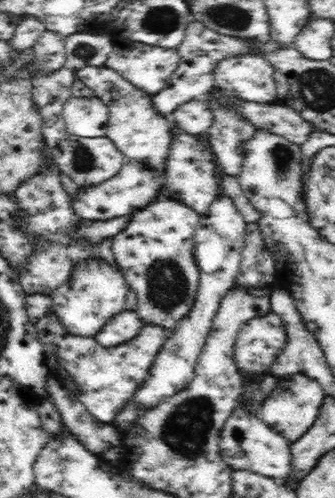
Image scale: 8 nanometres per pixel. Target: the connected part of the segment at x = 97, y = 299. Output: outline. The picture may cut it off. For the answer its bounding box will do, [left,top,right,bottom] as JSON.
[50,257,130,337]

